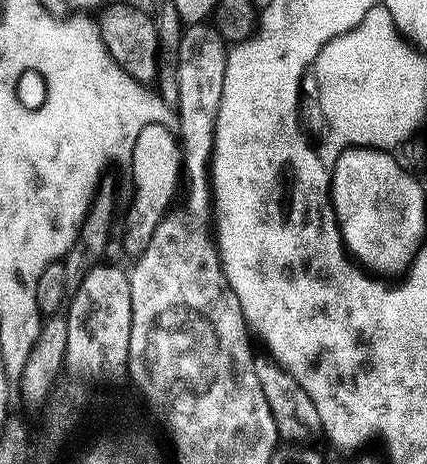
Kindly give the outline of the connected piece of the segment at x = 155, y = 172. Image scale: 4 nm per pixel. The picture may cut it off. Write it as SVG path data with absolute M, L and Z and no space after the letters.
M157 120L150 121L139 132L139 137L132 144L129 154L131 154L131 176L134 190L121 233L126 253L140 254L151 240L159 222L165 215L168 215L176 192L178 195L179 183L183 174L183 161L180 141L176 133Z

